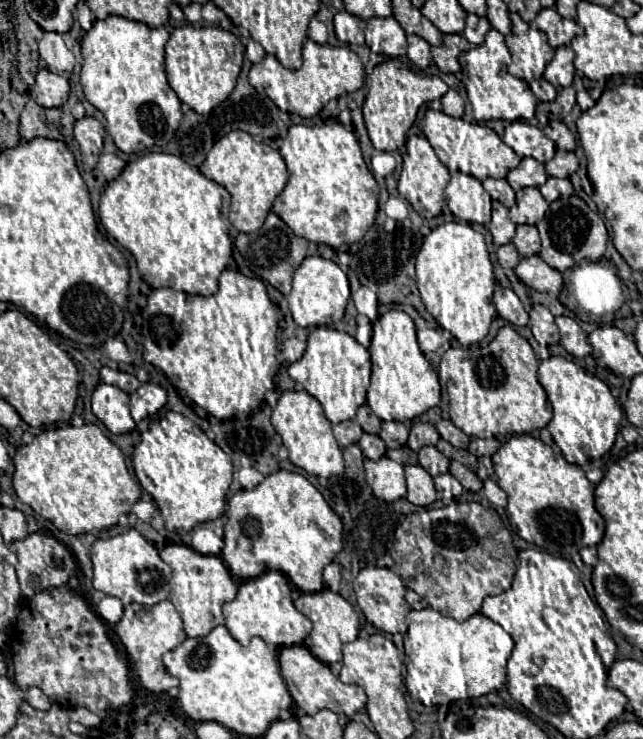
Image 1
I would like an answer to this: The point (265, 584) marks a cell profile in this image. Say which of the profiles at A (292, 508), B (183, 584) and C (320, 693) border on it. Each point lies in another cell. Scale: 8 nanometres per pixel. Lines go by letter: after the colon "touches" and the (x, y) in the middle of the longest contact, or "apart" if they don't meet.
A: touches (267, 571)
B: touches (228, 601)
C: touches (292, 645)

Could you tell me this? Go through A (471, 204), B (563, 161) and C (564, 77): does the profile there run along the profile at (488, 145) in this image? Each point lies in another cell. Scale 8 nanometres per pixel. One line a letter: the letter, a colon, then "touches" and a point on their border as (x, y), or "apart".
A: touches (466, 173)
B: apart
C: apart

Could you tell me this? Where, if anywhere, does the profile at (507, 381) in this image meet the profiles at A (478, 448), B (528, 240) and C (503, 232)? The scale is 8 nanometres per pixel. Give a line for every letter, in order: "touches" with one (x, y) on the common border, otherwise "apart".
A: touches (484, 438)
B: apart
C: apart

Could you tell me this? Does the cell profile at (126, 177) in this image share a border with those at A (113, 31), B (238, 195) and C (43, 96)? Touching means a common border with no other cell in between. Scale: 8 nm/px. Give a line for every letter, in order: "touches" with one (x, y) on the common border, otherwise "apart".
A: touches (154, 149)
B: touches (224, 189)
C: apart

